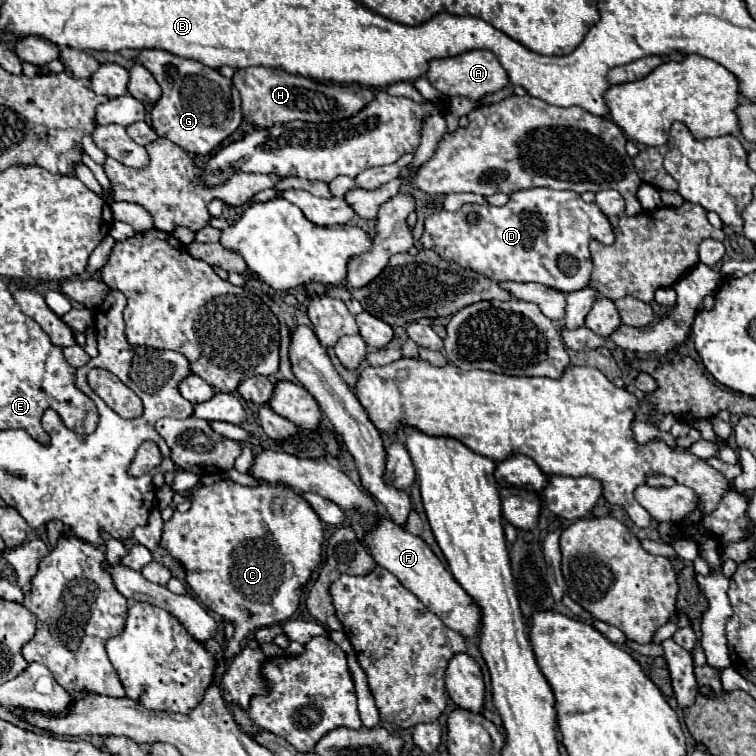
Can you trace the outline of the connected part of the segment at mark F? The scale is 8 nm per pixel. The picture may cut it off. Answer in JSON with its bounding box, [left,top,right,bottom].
[365,517,481,639]

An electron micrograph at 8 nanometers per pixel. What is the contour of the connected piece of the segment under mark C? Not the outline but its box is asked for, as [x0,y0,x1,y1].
[161,481,325,659]

